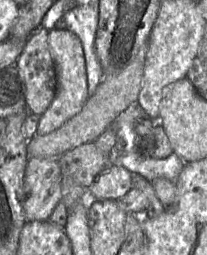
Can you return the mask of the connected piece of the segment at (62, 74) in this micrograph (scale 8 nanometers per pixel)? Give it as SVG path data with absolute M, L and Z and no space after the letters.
M54 28L49 31L48 44L55 66L57 88L51 104L39 116L36 135L46 135L60 128L82 110L89 97L85 56L78 36L68 29Z

